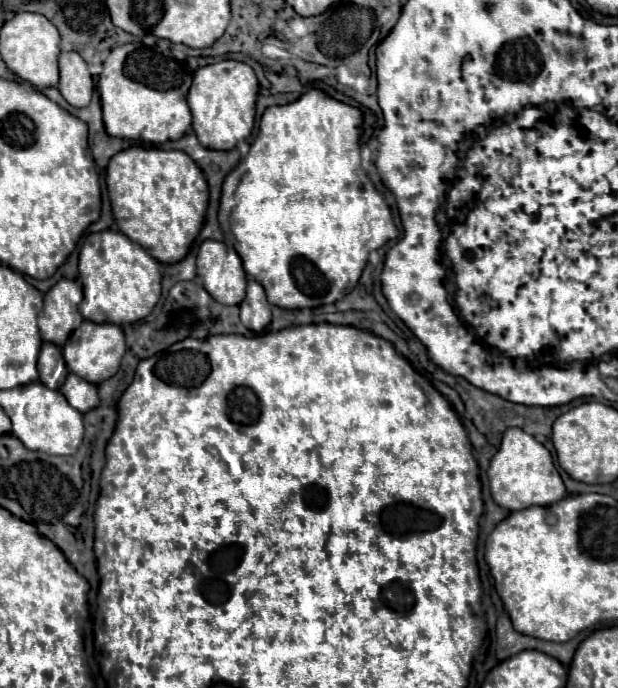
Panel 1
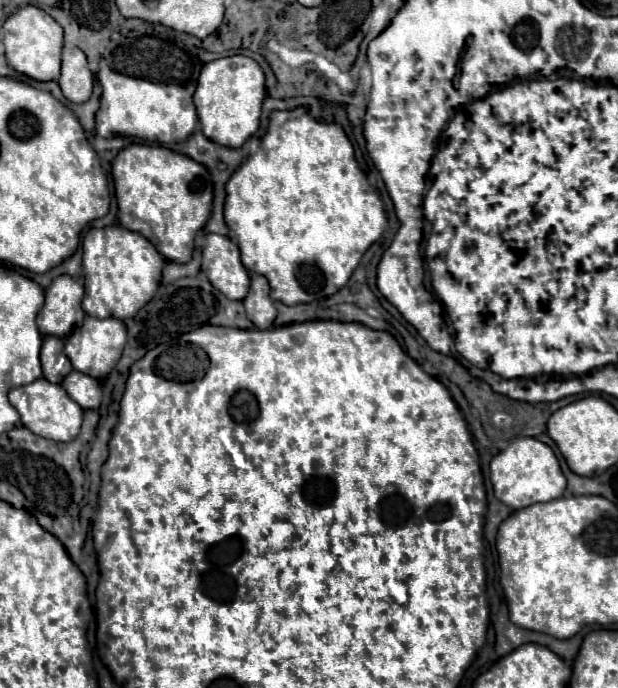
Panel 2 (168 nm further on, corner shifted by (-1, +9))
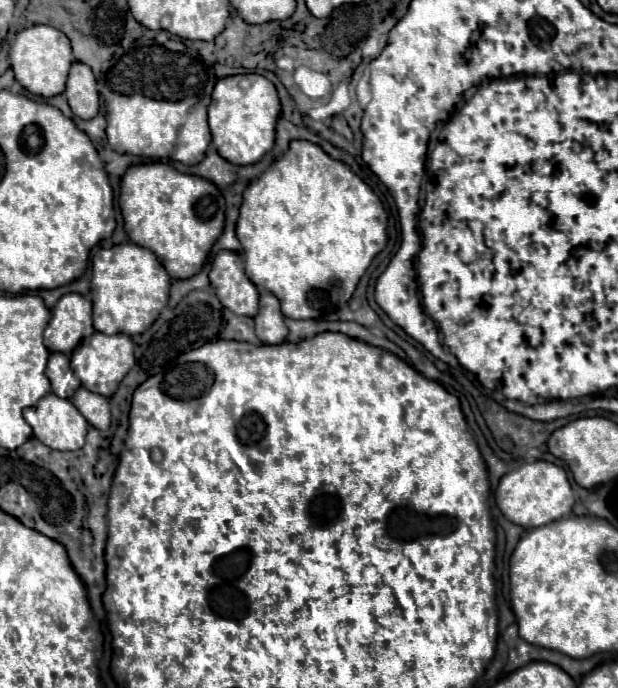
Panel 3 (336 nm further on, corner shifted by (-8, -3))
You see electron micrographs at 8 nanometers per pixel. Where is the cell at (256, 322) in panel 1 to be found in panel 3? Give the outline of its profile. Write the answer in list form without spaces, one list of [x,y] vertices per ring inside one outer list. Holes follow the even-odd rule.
[[[270,292],[260,296],[260,312],[254,316],[256,336],[262,344],[282,344],[288,336],[288,328],[284,324],[284,316],[280,312],[278,298]]]

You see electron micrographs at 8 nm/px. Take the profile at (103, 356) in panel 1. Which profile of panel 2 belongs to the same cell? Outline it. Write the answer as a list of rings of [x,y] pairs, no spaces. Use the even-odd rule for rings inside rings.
[[[87,316],[83,326],[79,330],[75,330],[69,338],[65,338],[65,354],[77,372],[103,380],[119,362],[125,342],[127,342],[127,330],[121,320],[115,320],[115,318],[101,320],[101,318]]]

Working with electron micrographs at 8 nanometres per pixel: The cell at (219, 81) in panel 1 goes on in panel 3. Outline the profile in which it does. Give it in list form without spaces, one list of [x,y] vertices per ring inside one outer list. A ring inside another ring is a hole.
[[[260,74],[220,78],[212,92],[208,124],[218,154],[232,164],[256,164],[274,146],[274,128],[280,116],[280,100],[274,84]]]

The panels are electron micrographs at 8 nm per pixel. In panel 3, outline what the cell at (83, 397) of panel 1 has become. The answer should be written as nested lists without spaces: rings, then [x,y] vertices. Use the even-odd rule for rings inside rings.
[[[78,388],[72,396],[72,404],[82,412],[82,416],[98,430],[108,430],[110,426],[110,404],[108,398],[98,396],[86,388]]]

